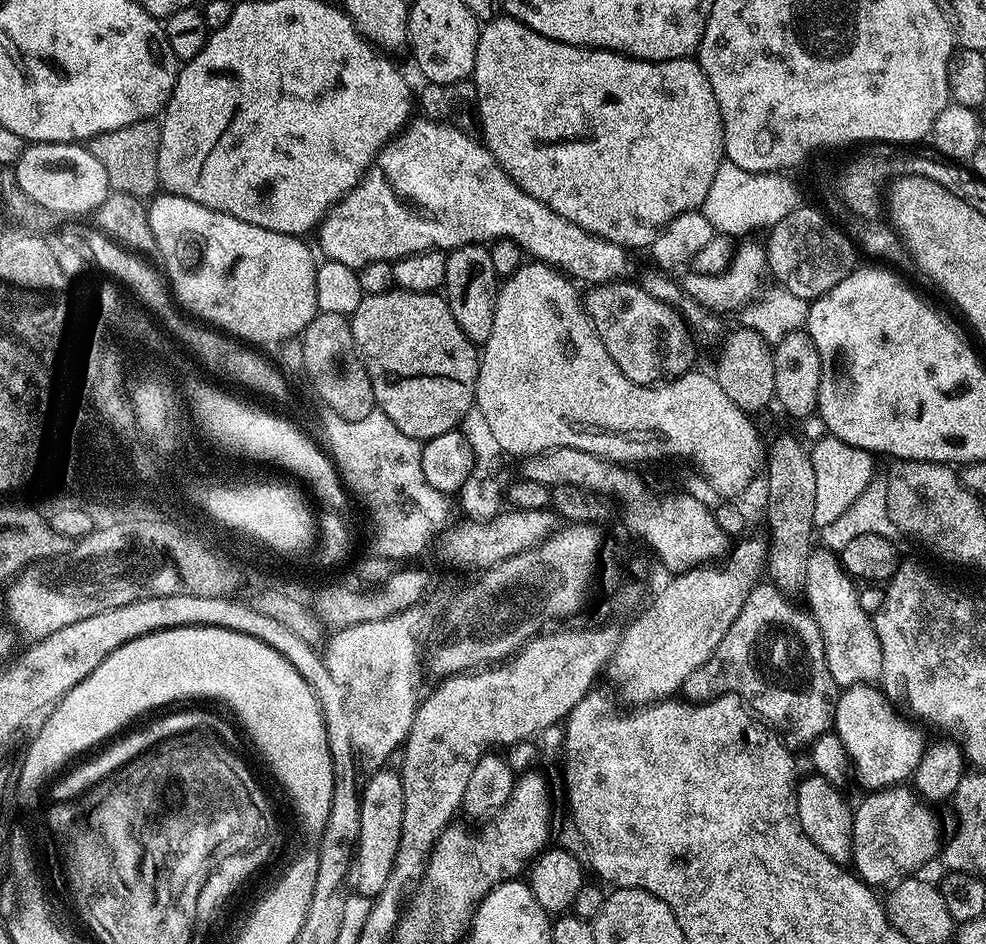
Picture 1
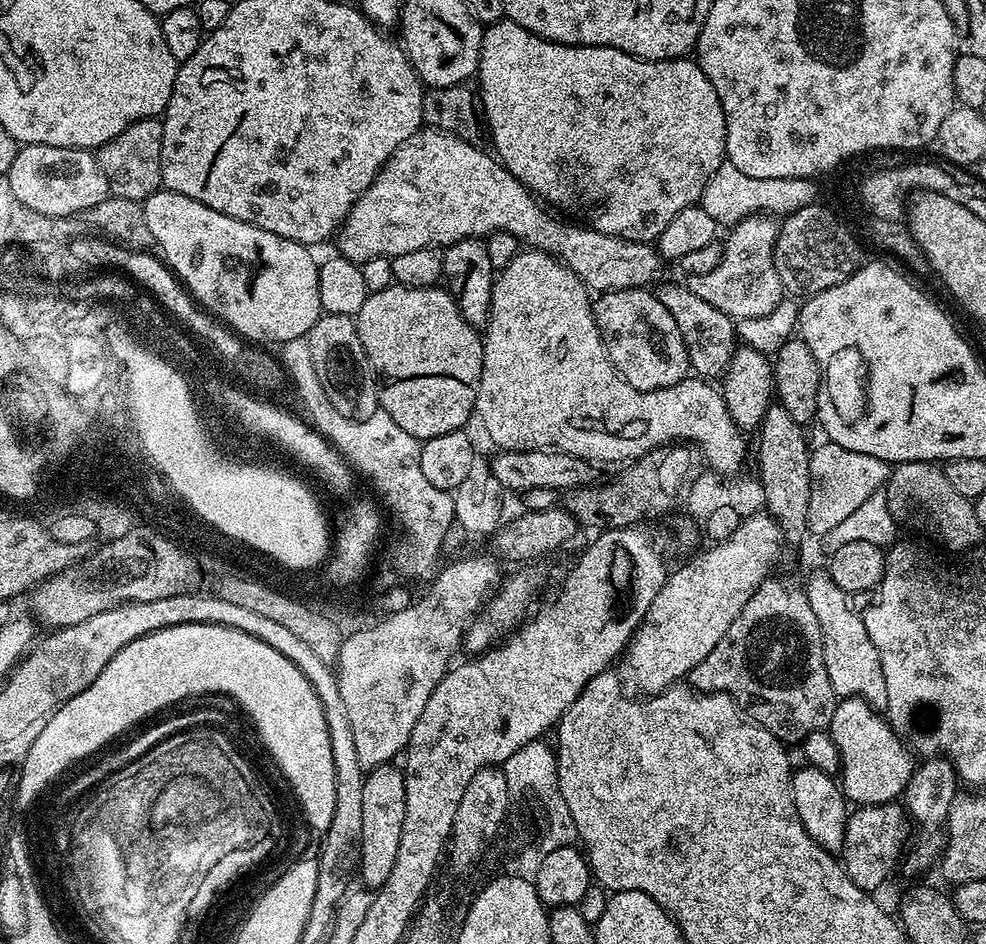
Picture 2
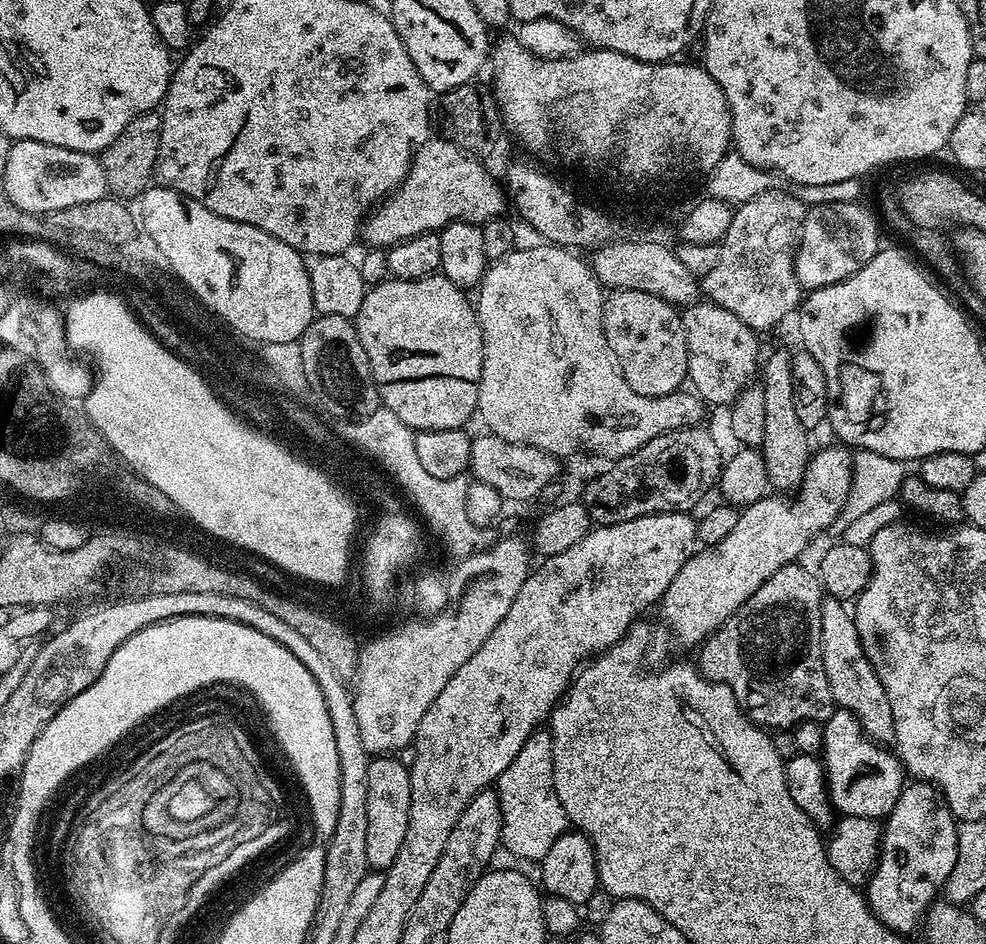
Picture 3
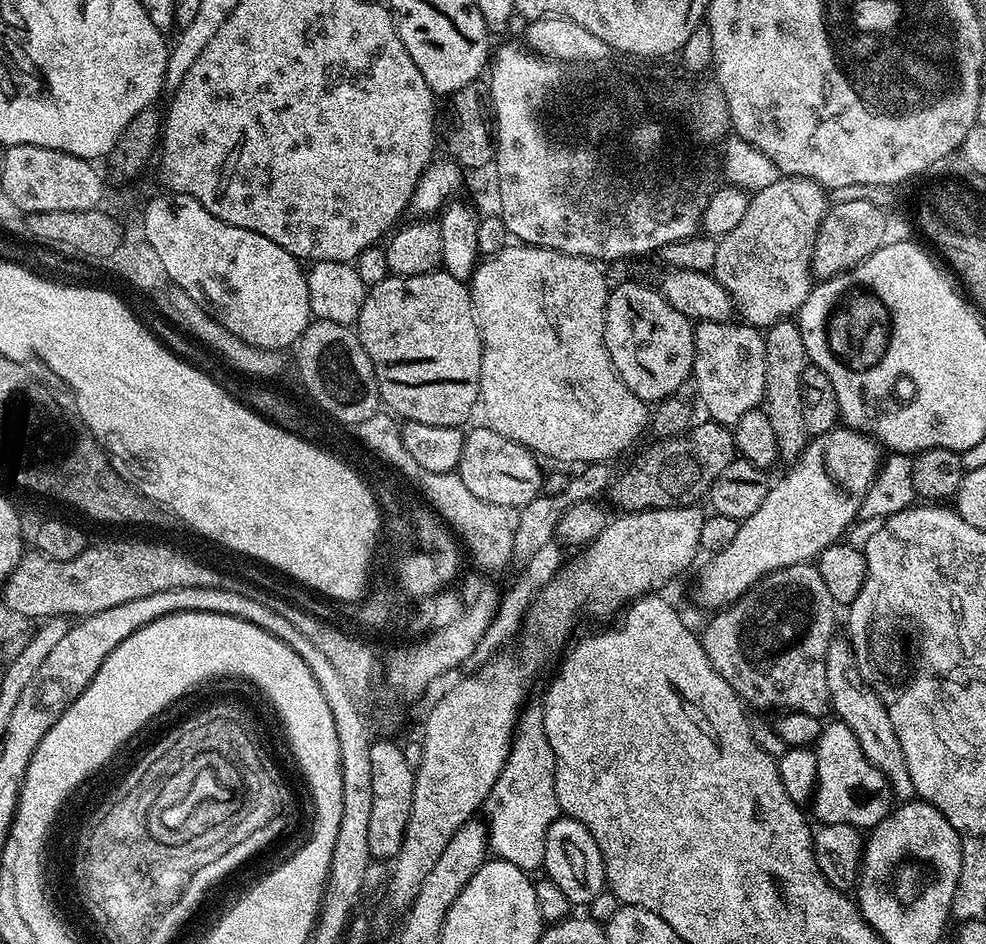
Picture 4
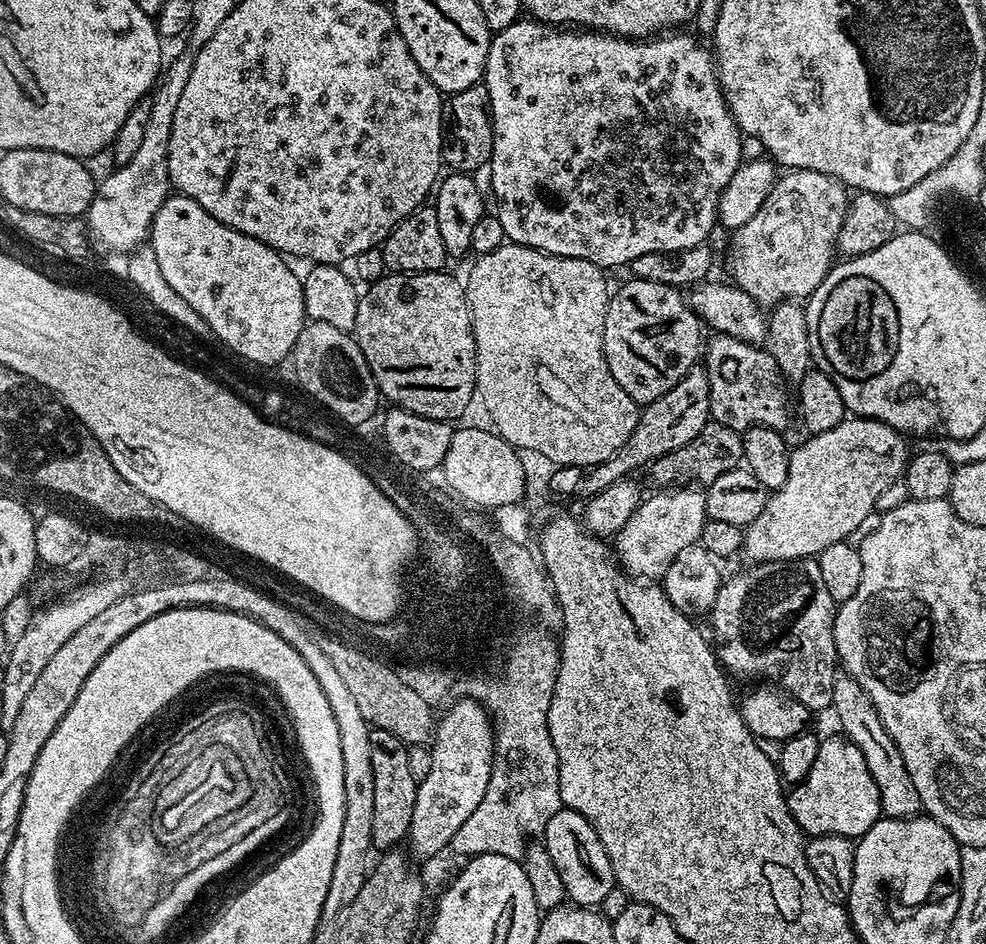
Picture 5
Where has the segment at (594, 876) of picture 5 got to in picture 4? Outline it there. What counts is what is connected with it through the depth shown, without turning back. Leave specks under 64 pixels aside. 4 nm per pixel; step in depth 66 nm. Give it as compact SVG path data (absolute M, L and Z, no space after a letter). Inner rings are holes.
M561 815L546 834L542 872L566 893L566 898L570 898L573 906L586 906L606 890L604 863L598 842L594 842L590 830L586 830L582 822L566 815Z

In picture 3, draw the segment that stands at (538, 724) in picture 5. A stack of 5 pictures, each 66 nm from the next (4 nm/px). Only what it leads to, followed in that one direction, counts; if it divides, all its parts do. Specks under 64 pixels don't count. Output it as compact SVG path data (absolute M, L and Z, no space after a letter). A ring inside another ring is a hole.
M537 730L518 750L514 762L506 766L504 773L496 779L494 791L500 800L502 818L500 822L500 838L503 847L509 848L520 860L533 860L539 862L544 859L546 850L554 846L554 842L561 834L569 831L568 815L562 810L562 802L558 802L558 794L554 790L554 774L552 763L554 762L554 750L552 749L552 733L548 730Z

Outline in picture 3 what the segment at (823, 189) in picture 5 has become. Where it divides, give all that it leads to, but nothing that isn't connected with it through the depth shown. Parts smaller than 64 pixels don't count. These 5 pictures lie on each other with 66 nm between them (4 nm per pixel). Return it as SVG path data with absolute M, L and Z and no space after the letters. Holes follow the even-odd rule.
M773 190L739 205L733 211L730 230L726 230L718 245L720 253L714 270L700 280L700 291L711 303L730 310L730 314L742 318L753 330L782 323L797 311L802 300L802 289L792 265L802 204L792 196Z

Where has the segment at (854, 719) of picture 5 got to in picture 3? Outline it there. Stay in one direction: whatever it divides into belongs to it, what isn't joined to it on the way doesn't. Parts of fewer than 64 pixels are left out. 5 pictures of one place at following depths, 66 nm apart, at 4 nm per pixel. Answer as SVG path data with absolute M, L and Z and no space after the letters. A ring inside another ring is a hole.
M831 598L825 599L822 610L822 666L826 670L826 682L830 682L830 694L834 698L837 709L852 712L856 720L864 727L864 733L881 746L891 745L894 741L894 714L890 714L890 698L886 698L886 690L874 670L874 666L866 658L862 650L862 642L858 638L856 621L853 613L848 612L843 603Z

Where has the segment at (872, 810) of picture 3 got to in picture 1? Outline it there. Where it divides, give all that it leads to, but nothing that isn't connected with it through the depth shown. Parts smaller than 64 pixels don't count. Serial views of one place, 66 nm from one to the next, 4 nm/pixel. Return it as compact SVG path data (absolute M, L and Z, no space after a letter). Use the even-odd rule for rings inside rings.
M855 684L852 688L843 689L836 701L836 714L834 717L834 731L846 746L851 767L854 774L860 778L868 790L883 790L901 785L904 780L915 773L918 762L922 758L926 747L926 739L908 720L903 720L892 709L892 704L872 684Z

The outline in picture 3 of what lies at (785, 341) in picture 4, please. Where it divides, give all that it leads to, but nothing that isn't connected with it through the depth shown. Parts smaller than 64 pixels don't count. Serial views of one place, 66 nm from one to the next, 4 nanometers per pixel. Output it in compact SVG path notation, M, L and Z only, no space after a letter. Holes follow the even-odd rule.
M776 352L765 359L762 364L762 399L766 406L766 430L762 453L766 464L771 487L776 490L795 490L800 487L806 474L806 466L810 459L808 436L810 429L798 422L798 389L792 380L792 356L789 353Z

